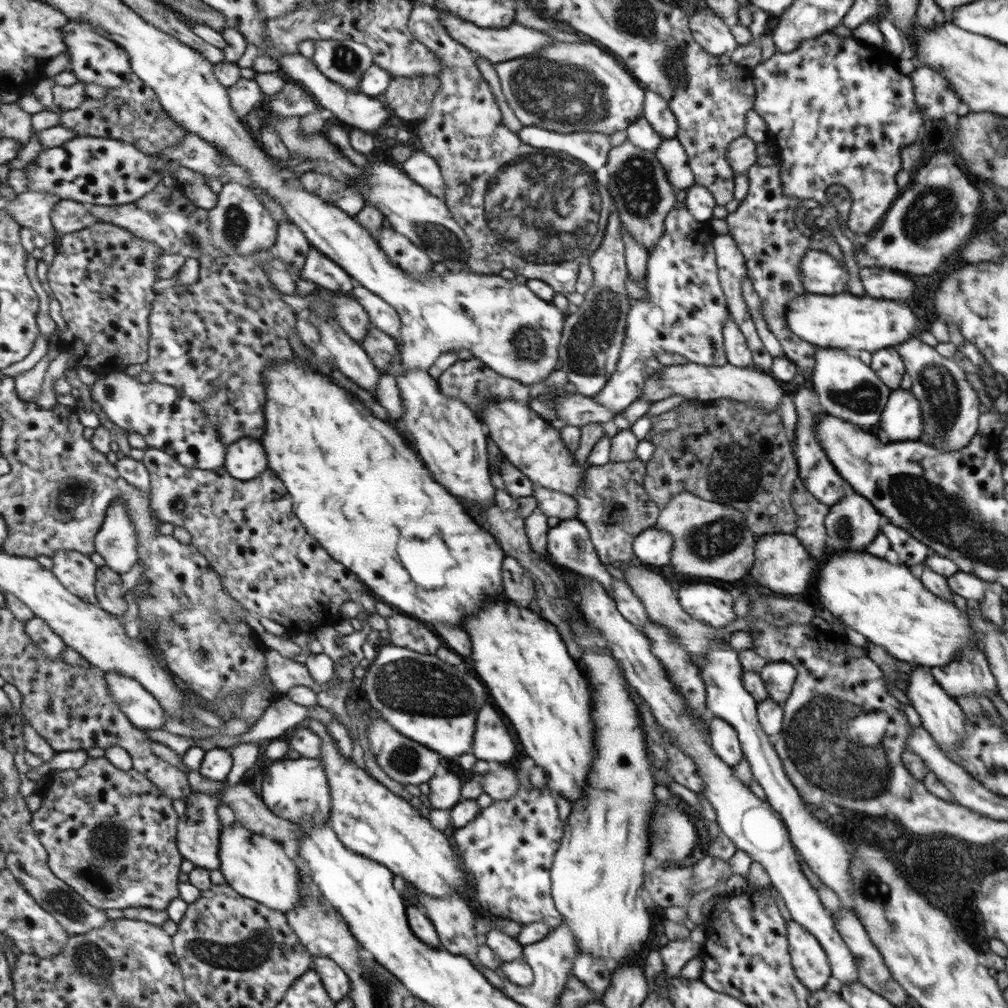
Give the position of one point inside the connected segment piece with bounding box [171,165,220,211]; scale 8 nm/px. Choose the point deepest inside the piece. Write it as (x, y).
(196, 185)

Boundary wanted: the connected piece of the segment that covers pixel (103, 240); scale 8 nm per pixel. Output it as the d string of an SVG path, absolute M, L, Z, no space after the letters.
M98 222L78 232L64 233L56 247L57 254L47 279L61 303L62 315L68 325L67 330L60 334L62 352L72 355L68 369L77 372L78 368L85 366L103 376L110 372L124 372L132 364L148 363L153 338L153 308L158 298L154 284L160 279L156 261L166 250L152 240L136 236L130 229L106 222Z

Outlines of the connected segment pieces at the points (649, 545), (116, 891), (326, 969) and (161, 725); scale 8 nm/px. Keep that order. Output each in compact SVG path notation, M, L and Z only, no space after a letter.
M644 530L632 544L634 554L643 565L665 566L670 563L673 537L664 530Z
M91 757L88 764L84 768L80 768L80 770L58 771L53 774L53 785L44 796L44 804L34 813L34 824L41 834L42 842L49 849L50 864L53 871L62 880L65 880L70 886L81 892L95 907L104 910L110 910L110 908L124 910L134 907L150 907L159 911L167 911L172 900L176 900L178 897L182 898L180 872L182 872L185 858L178 844L181 816L174 810L172 802L174 802L174 799L156 786L156 783L146 773L140 772L136 768L134 770L122 770L108 757Z
M320 956L315 959L314 966L317 972L321 974L326 989L330 991L337 1002L341 1002L342 999L346 999L346 996L352 994L352 991L354 991L353 981L336 960Z
M108 672L106 676L109 679L110 691L138 728L152 732L166 730L168 720L165 708L161 700L158 700L144 684L120 672Z

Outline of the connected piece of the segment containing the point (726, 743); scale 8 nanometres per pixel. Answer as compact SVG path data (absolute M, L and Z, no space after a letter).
M713 716L709 722L708 738L713 751L727 765L734 767L743 759L738 732L726 720Z

